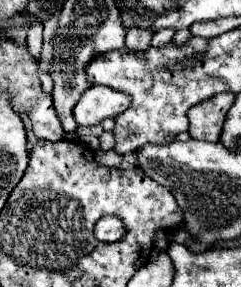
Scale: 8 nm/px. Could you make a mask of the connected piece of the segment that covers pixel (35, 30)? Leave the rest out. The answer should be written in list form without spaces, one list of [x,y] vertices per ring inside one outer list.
[[[36,23],[29,27],[27,33],[27,46],[30,54],[36,58],[37,63],[40,62],[40,54],[43,40],[43,25]]]

